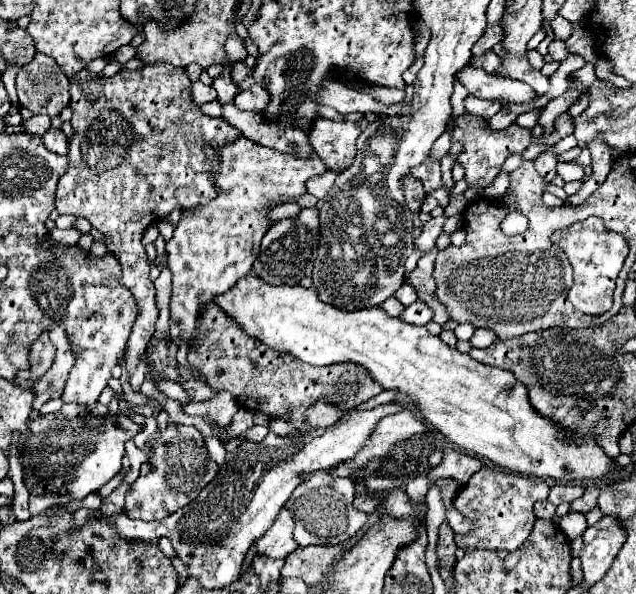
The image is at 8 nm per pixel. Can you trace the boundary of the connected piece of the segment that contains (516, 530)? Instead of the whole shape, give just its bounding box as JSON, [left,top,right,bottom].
[455,464,549,550]

